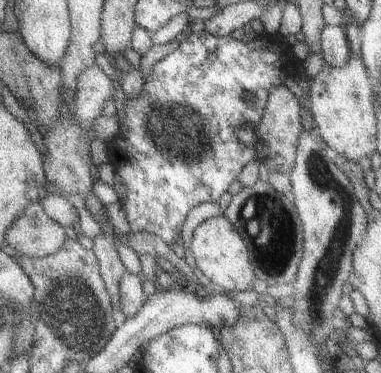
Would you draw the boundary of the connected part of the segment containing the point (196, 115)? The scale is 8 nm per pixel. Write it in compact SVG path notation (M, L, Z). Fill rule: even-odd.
M194 31L190 36L180 44L178 50L174 53L170 53L164 57L164 59L158 61L152 73L146 78L146 85L144 85L144 93L136 99L122 94L125 99L125 121L120 128L119 133L108 140L109 148L109 163L114 167L117 176L125 186L125 196L121 202L124 205L124 211L130 219L130 225L134 232L150 232L156 235L160 235L164 241L168 241L171 246L174 243L178 243L177 239L180 235L183 235L184 225L186 225L188 217L191 212L200 207L204 203L220 202L222 197L230 191L230 187L239 181L243 175L244 169L251 163L255 162L259 158L258 149L252 145L246 145L242 139L240 139L240 127L246 125L246 123L254 123L259 125L260 121L264 118L264 109L268 102L268 95L270 95L270 89L276 87L276 85L283 85L284 78L282 74L282 64L284 61L290 62L290 73L294 72L294 65L296 63L301 64L290 51L288 53L281 52L278 47L277 38L273 38L270 34L263 33L250 43L247 43L244 39L238 41L231 36L221 37L210 33L210 31Z

